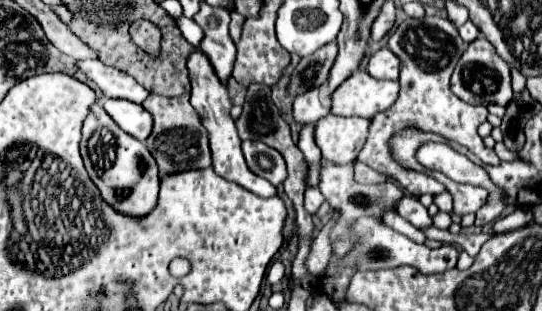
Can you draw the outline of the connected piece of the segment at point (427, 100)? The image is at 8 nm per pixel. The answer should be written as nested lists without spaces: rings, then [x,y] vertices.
[[[422,17],[422,19],[404,19],[398,23],[388,39],[388,47],[398,55],[400,63],[400,95],[398,103],[390,107],[390,111],[384,111],[382,115],[376,115],[370,125],[370,135],[360,151],[358,159],[362,163],[370,165],[372,169],[384,173],[386,177],[394,179],[400,187],[407,193],[414,196],[423,194],[438,195],[444,191],[444,185],[440,184],[433,177],[426,173],[416,171],[404,171],[404,167],[398,167],[398,163],[390,157],[388,149],[388,137],[392,137],[396,131],[414,125],[422,131],[432,131],[438,133],[446,139],[452,139],[464,147],[468,147],[476,157],[480,157],[488,165],[498,165],[500,159],[494,153],[494,149],[488,149],[480,135],[478,135],[478,125],[486,121],[488,109],[486,107],[472,107],[464,101],[460,101],[452,91],[450,91],[450,75],[460,59],[460,55],[466,49],[466,43],[460,39],[456,27],[444,19],[444,17]]]

